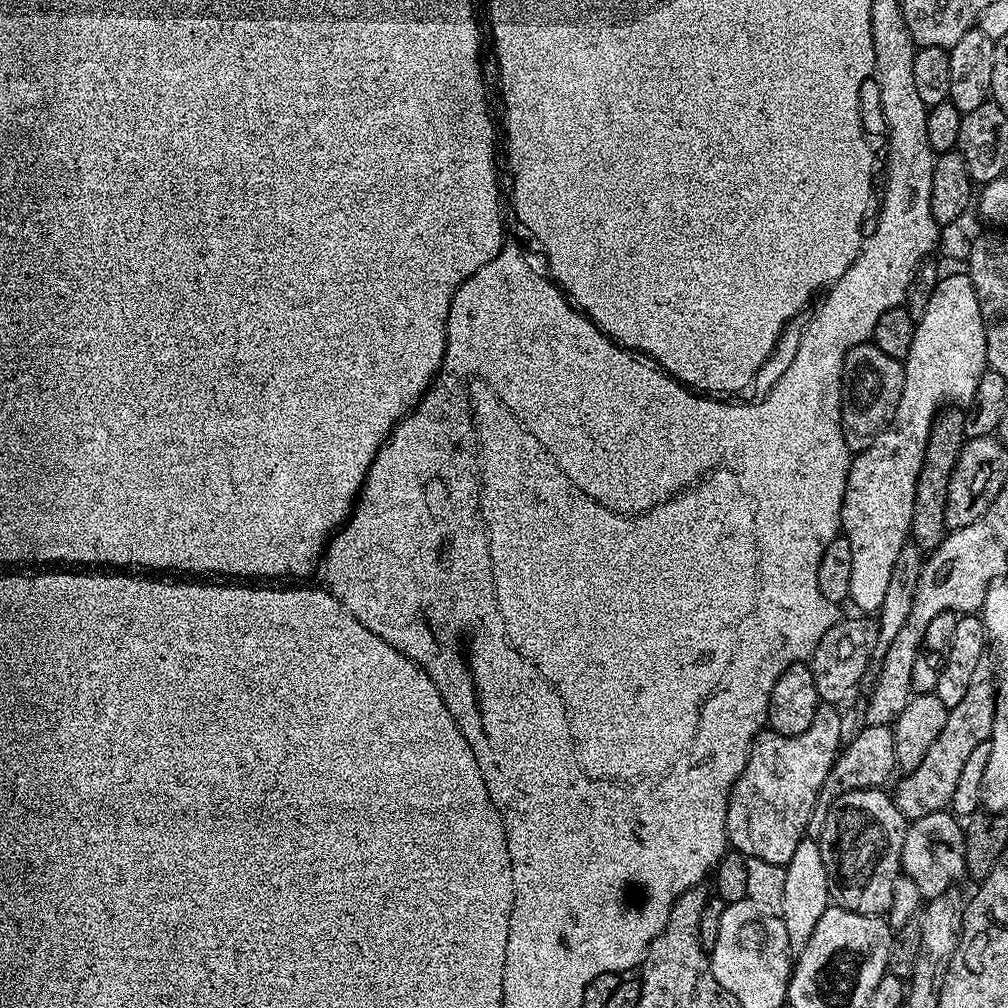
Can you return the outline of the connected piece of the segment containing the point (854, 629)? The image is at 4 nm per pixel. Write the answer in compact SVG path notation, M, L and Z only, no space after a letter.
M848 618L840 619L837 624L830 630L826 630L826 634L822 634L822 642L818 642L818 646L812 652L810 657L810 667L814 674L814 687L818 689L821 701L825 704L843 705L843 700L847 698L848 692L852 692L856 688L856 683L864 676L864 671L868 668L868 663L873 660L878 652L880 644L880 629L877 621L872 618L860 618L864 620L848 620Z

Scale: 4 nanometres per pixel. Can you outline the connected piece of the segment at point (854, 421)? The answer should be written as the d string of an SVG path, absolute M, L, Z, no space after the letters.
M871 342L850 351L844 359L844 369L840 371L840 421L842 438L852 453L869 448L886 430L898 410L898 398L902 398L904 385L903 363L890 354L882 354L878 346Z

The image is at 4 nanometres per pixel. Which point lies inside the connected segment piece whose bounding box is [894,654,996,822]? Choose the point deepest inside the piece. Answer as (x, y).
(930, 788)

